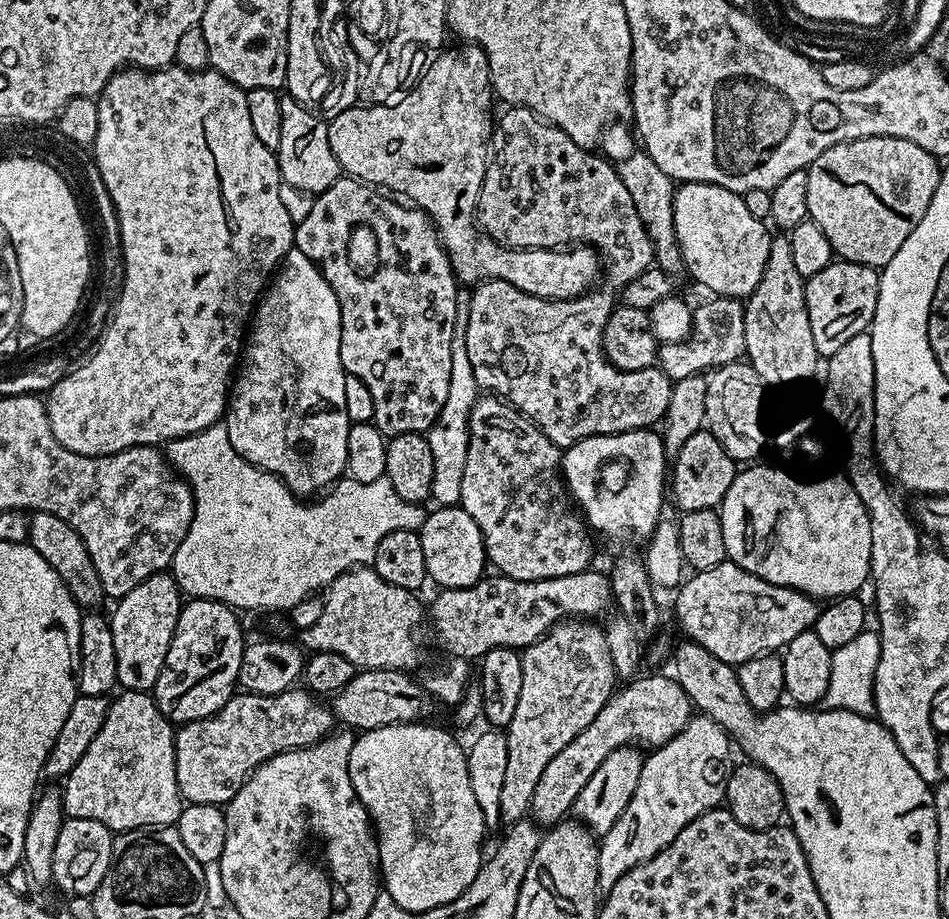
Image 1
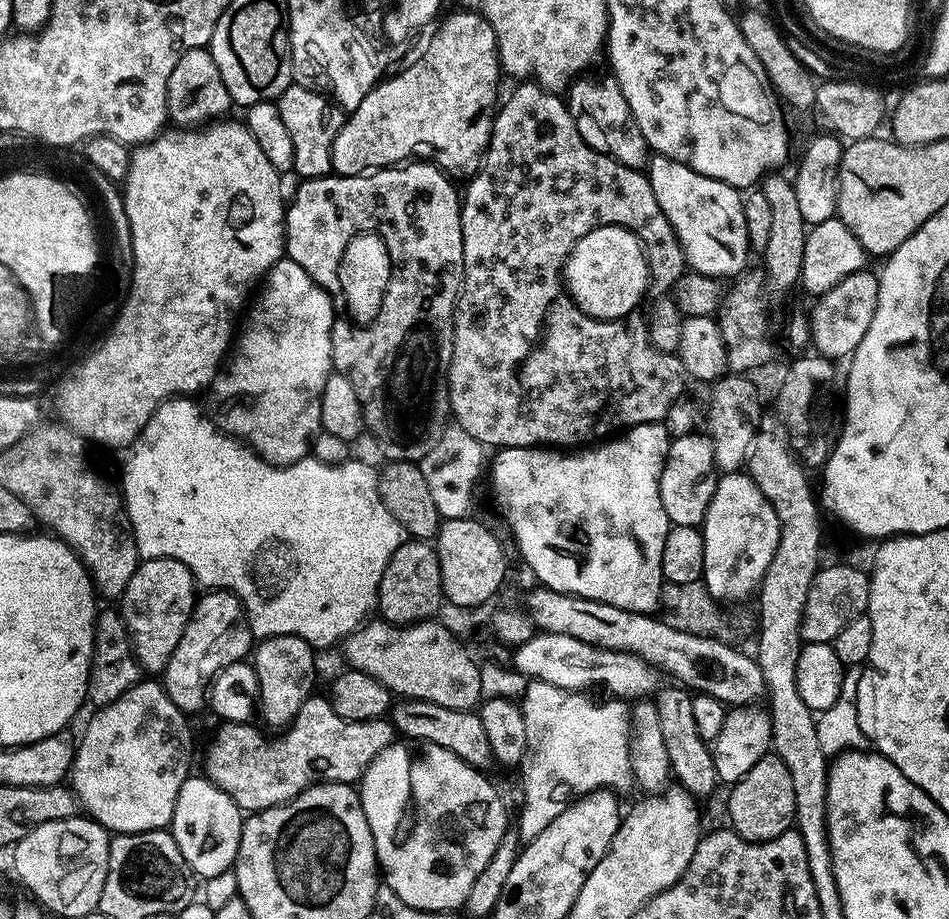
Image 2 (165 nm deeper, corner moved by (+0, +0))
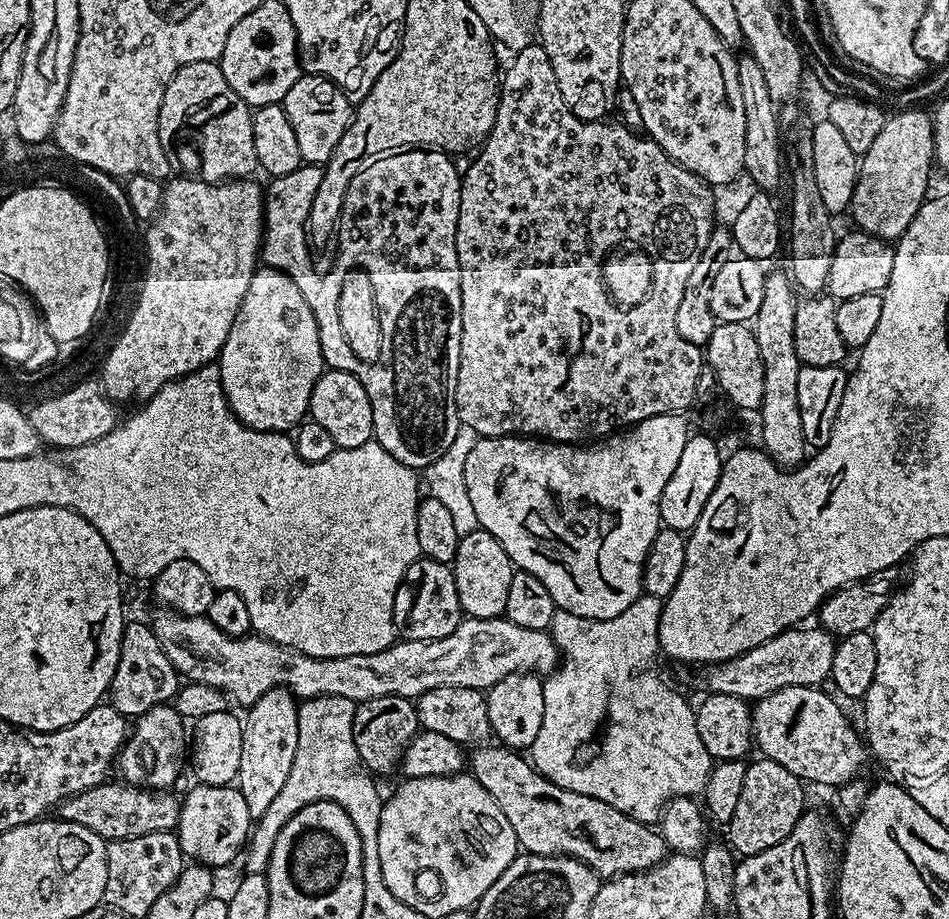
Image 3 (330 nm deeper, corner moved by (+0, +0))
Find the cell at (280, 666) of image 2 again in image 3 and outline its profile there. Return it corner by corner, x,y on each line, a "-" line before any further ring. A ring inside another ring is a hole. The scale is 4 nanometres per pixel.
271,688
258,702
249,705
248,714
243,717
236,784
254,820
266,812
289,777
298,746
297,710
298,702
291,691
287,688

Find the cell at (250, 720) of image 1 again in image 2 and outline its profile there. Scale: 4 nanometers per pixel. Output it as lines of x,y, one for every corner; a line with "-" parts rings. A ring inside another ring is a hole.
317,694
310,695
302,702
291,724
274,735
276,737
273,740
267,740
254,725
252,722
221,723
219,725
221,728
213,734
212,741
204,752
204,768
202,768
203,775
207,776
210,782
214,782
218,790
230,794
230,798
234,798
234,802
244,814
261,812
284,804
302,794
310,785
320,781
329,784
355,785
370,766
370,762
374,762
374,758
378,758
378,754
382,754
382,750
386,750
386,746
394,742
391,719
347,720
334,710
329,700

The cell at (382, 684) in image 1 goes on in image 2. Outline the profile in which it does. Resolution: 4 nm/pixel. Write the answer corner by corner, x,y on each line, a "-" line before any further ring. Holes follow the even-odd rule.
405,700
393,703
390,709
390,719
393,729
397,733
400,732
401,737
407,738
412,742
423,742
425,744
433,744
434,746
442,746
442,750
450,750
450,754
458,754
458,758
462,758
462,762
466,762
471,768
481,770
487,769
487,764
493,763
492,751
490,750
490,742
486,742
486,730
482,727
482,718
479,711
476,710
449,710
446,706
434,706
434,702
422,702
421,700

